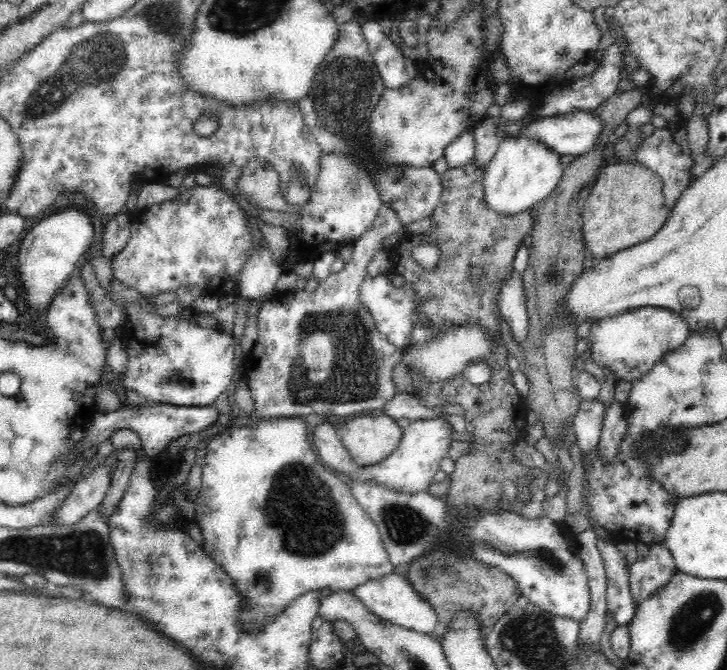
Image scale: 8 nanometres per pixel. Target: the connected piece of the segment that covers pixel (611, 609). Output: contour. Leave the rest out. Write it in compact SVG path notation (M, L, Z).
M597 537L598 551L605 563L607 582L607 614L614 617L617 625L628 625L635 615L630 597L629 571L626 558L618 551L615 543Z

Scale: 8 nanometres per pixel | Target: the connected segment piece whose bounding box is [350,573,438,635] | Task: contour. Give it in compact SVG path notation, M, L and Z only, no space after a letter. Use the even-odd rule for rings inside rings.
M388 573L384 574L382 578L368 580L356 588L352 588L350 593L356 597L356 601L360 601L360 604L376 617L380 617L382 621L388 621L393 625L425 635L430 635L430 632L438 627L436 611L432 609L432 605L429 605L424 599L420 599L416 591L412 590L412 586L406 582L406 578L402 578L398 574Z

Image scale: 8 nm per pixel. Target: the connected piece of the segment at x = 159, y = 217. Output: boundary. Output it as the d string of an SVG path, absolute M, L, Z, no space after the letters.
M216 184L208 186L194 185L193 187L180 188L180 192L172 199L153 204L146 207L143 210L137 211L132 215L132 230L126 244L124 244L122 250L117 251L116 254L112 254L112 258L108 260L112 269L113 278L116 281L126 286L128 290L135 290L136 293L142 295L142 297L155 297L158 294L171 292L174 293L181 286L196 285L201 288L203 294L208 294L210 297L218 297L218 300L230 301L234 296L237 296L237 290L239 289L239 278L246 264L247 258L251 257L258 249L259 245L254 237L254 232L248 227L249 221L248 214L230 197L222 188L219 188Z

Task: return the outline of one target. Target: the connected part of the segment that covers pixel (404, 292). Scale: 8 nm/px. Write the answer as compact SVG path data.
M367 275L365 281L360 285L360 300L371 311L377 329L385 334L386 338L401 351L409 345L412 322L418 318L414 309L414 300L417 296L414 294L414 289L409 284L407 286L407 289L395 288L386 280L384 275L373 277Z

